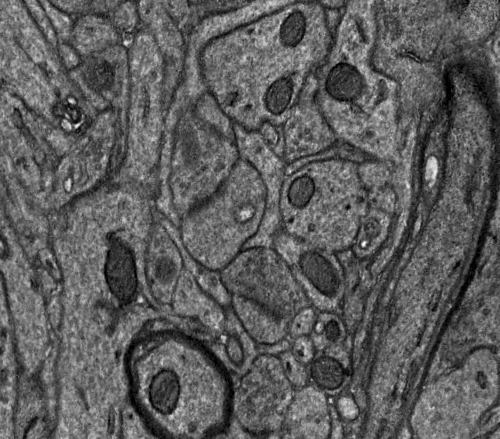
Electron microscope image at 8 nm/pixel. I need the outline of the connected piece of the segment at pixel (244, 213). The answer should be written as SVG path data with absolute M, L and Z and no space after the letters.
M238 159L217 192L182 219L181 238L190 255L207 269L224 269L241 252L243 243L257 232L266 194L259 172L249 162Z

